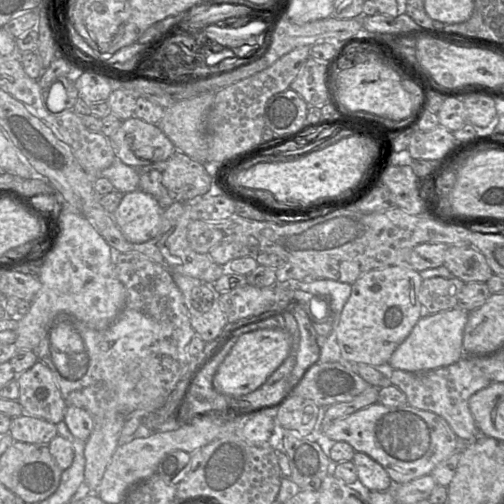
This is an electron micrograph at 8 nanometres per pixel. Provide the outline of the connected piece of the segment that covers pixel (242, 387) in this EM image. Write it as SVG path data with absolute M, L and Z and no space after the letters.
M259 329L240 335L214 374L213 388L228 396L242 396L253 392L283 363L291 348L292 337L282 329Z

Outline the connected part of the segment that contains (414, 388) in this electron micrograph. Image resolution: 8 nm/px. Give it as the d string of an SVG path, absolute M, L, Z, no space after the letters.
M470 356L462 357L449 366L428 371L404 371L394 369L389 383L399 388L412 407L433 412L444 418L462 443L475 440L480 431L469 408L469 398L492 382L472 362Z

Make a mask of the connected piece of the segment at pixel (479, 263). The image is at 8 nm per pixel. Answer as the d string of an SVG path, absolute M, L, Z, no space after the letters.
M449 246L444 266L465 283L486 283L494 275L484 255L472 248Z

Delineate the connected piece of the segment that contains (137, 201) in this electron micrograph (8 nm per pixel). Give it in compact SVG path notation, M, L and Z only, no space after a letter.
M137 189L124 194L112 216L127 241L142 243L162 231L163 211L152 195Z

